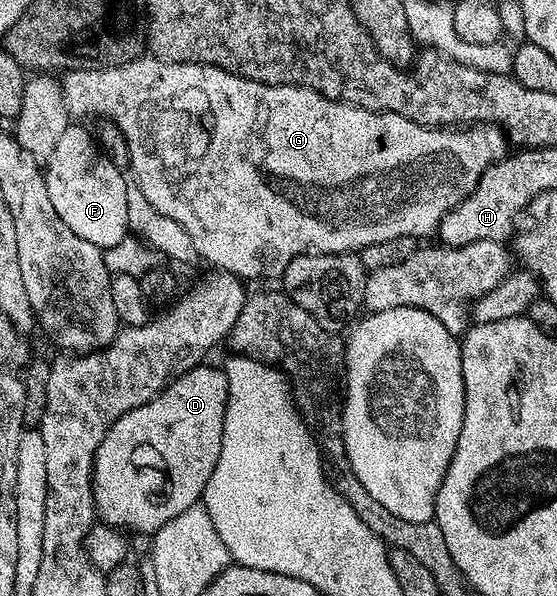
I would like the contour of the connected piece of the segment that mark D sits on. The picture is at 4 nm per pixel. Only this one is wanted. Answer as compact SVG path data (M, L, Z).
M202 364L179 376L161 394L147 404L131 408L103 436L103 444L95 452L93 461L93 495L97 516L102 523L122 532L134 530L137 534L152 536L167 520L175 520L179 512L202 501L207 480L219 464L219 448L223 448L223 420L227 412L227 376L220 365Z

